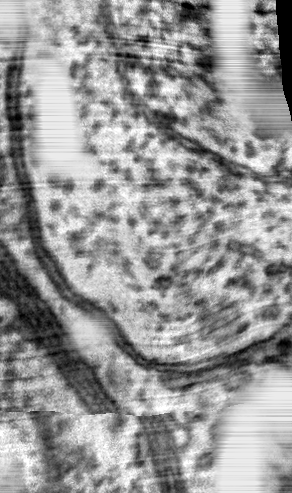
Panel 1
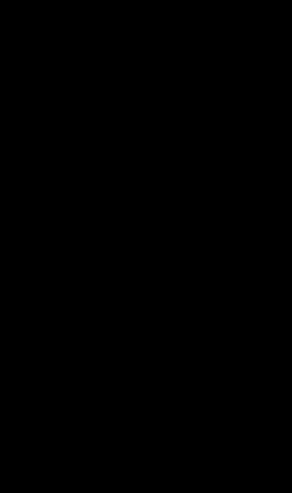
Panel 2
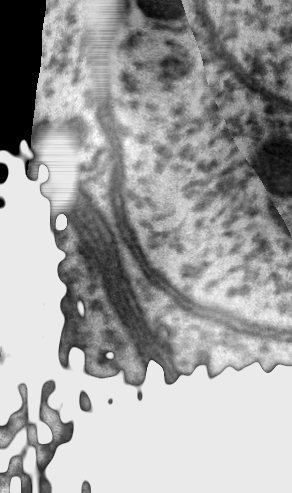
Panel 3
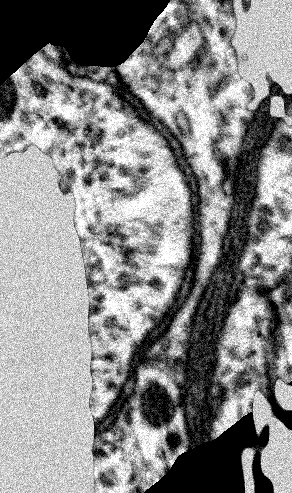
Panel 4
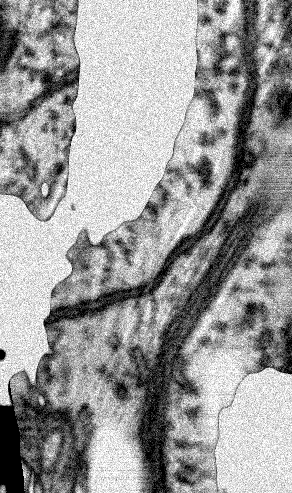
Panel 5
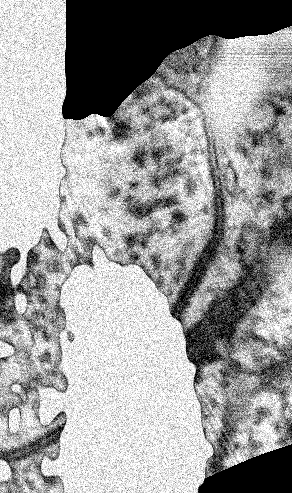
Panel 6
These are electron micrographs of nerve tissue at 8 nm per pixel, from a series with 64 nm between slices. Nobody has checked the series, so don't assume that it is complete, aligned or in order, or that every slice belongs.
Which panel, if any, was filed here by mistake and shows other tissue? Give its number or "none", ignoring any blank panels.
none

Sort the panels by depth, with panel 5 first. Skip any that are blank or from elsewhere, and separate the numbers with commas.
5, 1, 6, 4, 3

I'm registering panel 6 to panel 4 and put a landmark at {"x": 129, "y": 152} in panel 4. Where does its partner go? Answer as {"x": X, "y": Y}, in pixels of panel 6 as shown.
{"x": 189, "y": 185}

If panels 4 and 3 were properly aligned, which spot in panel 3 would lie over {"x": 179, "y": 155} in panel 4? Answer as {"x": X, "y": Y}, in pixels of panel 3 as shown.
{"x": 221, "y": 321}

